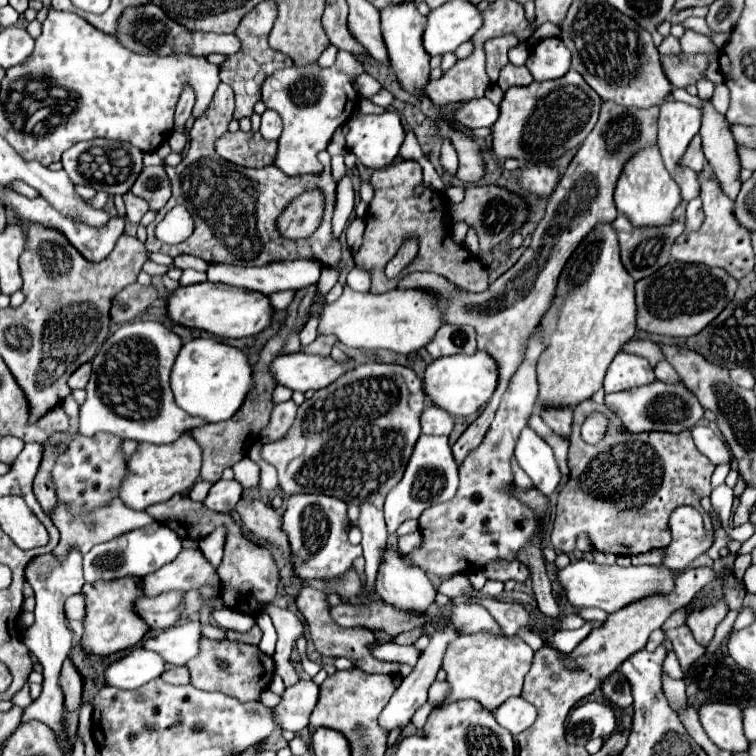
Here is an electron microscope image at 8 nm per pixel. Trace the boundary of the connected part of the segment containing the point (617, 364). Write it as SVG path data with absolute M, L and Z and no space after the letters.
M619 352L607 370L603 388L609 394L609 392L621 392L621 390L645 386L651 382L655 382L655 374L645 358L637 354Z

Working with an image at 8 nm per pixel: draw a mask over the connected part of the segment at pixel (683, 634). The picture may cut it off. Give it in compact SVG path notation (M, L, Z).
M683 624L683 626L675 628L675 630L667 630L665 636L671 640L671 644L673 644L675 652L677 652L677 658L681 662L681 668L685 672L693 666L693 660L697 660L697 658L701 658L705 654L705 646L695 642L695 638L693 638L687 624Z

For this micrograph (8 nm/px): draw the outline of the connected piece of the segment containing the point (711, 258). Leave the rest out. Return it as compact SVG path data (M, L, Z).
M715 178L701 182L701 200L703 200L703 210L705 210L705 222L703 222L701 230L683 232L671 248L671 256L679 262L709 264L709 266L723 268L735 280L741 280L741 276L751 272L753 264L755 264L755 254L751 248L751 232L737 222L737 218L733 214L733 206L735 206L733 200L729 200L721 192L721 186L717 184Z

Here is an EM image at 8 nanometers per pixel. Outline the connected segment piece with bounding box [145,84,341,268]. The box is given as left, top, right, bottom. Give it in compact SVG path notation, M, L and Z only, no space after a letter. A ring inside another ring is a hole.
M219 84L211 104L201 114L201 118L195 120L191 128L191 142L189 150L185 152L179 166L171 168L165 166L167 176L173 186L173 196L165 204L157 216L165 216L167 210L171 210L177 204L183 204L189 208L193 220L195 220L195 232L181 244L169 246L161 244L153 230L157 226L157 220L153 220L147 226L147 242L145 248L149 252L163 252L171 258L179 254L193 254L207 264L237 264L237 266L263 266L279 260L297 260L297 258L311 258L321 262L327 268L335 268L341 262L341 242L335 240L331 230L333 220L333 208L335 208L335 194L337 184L331 176L331 156L327 150L319 154L319 160L325 164L323 174L301 174L301 176L287 176L277 166L267 166L261 170L253 168L241 168L235 166L215 152L215 140L227 132L227 124L233 118L233 90L227 84ZM309 188L321 188L327 194L327 214L323 218L321 228L305 240L285 240L275 228L275 216L269 214L269 210L283 210L289 200L299 196L301 192Z

